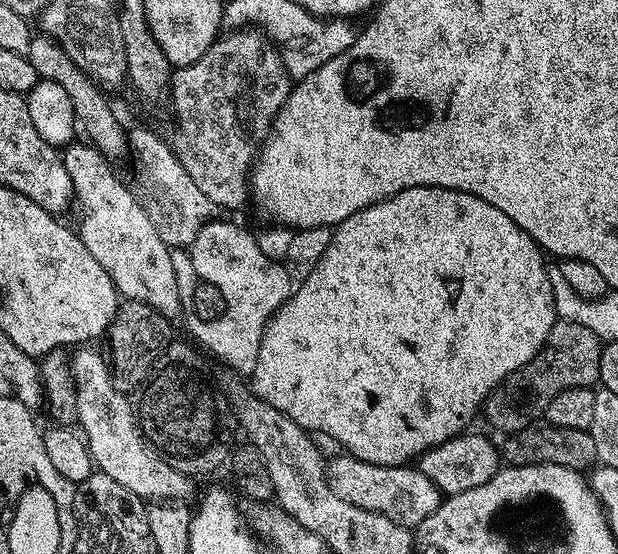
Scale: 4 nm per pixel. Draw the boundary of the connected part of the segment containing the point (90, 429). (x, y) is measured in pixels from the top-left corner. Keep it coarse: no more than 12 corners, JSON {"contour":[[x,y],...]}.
{"contour":[[96,348],[71,355],[95,469],[180,504],[193,479],[153,449]]}

